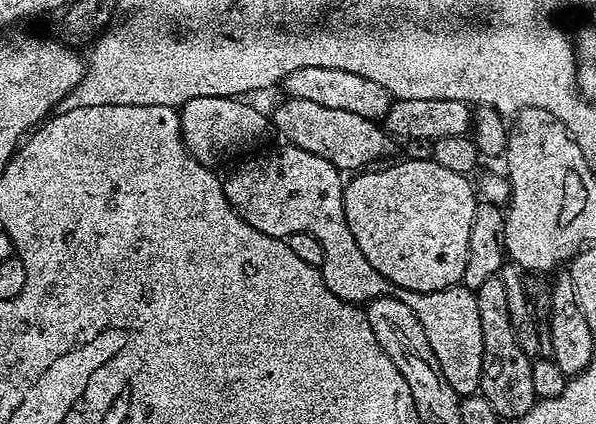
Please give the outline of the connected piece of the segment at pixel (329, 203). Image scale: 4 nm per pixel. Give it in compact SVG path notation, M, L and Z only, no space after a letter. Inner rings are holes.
M287 144L281 145L281 147L281 150L274 151L268 159L252 158L249 162L244 162L241 166L234 167L229 172L228 178L225 177L223 179L226 200L238 212L238 216L242 216L246 220L246 224L258 228L258 232L266 232L266 236L271 238L286 240L294 232L310 232L310 236L314 236L314 240L318 240L318 244L322 244L322 252L324 253L322 277L333 298L340 298L344 302L353 304L367 304L373 302L375 298L382 298L388 295L402 300L402 304L406 304L406 308L410 308L410 312L414 312L414 316L418 316L418 324L422 324L422 332L426 332L426 340L430 340L430 348L434 352L434 356L438 356L438 368L442 368L442 376L446 376L446 381L450 383L450 388L454 388L454 392L461 396L477 393L480 388L480 377L482 376L482 320L478 316L478 300L475 293L463 284L451 286L438 292L414 292L401 286L393 286L392 283L386 281L378 272L378 268L374 268L370 264L370 260L366 260L366 256L362 256L362 248L358 248L358 240L354 240L354 232L350 232L350 224L346 224L346 216L344 215L344 188L346 182L342 177L341 171L337 170L334 164L330 164L330 160L322 160L322 156L314 156L314 152L306 152L302 148Z

